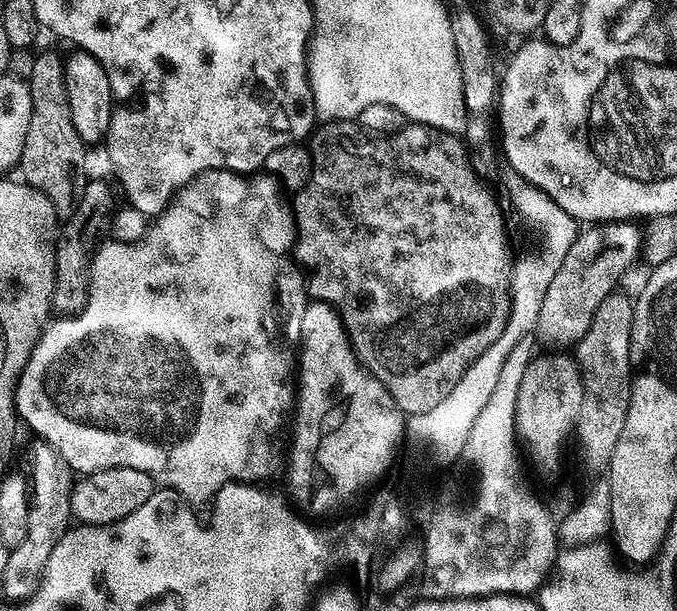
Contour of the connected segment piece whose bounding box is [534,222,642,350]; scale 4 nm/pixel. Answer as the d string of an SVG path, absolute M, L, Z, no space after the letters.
M604 222L599 226L588 226L579 233L575 242L566 250L566 258L562 258L562 266L558 266L558 274L550 282L546 289L546 298L542 298L542 310L538 310L538 322L536 323L535 339L541 345L549 344L552 350L571 349L590 330L590 322L602 306L607 296L611 296L614 289L621 283L621 276L628 268L637 263L640 253L642 232L632 222Z

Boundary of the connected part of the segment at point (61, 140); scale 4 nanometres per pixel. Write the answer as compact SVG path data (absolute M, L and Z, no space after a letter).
M52 52L39 53L26 83L32 99L32 113L18 172L21 172L25 184L37 188L49 199L57 217L66 218L76 208L86 145L78 130L74 130L74 122L70 118L68 99L64 93L64 63L61 57L56 57Z

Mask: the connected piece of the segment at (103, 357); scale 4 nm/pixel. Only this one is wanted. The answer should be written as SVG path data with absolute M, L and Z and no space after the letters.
M213 170L210 172L202 172L195 176L189 184L185 184L175 196L172 197L171 204L155 217L147 225L144 236L138 241L118 241L109 239L107 242L101 243L100 247L92 256L92 262L88 265L88 301L83 310L79 314L71 318L62 318L58 324L49 323L39 336L39 340L33 352L30 354L29 361L26 362L25 369L17 382L16 390L16 414L21 421L28 423L28 428L45 444L49 444L51 448L60 456L61 460L65 460L72 467L73 473L87 474L89 472L101 472L107 468L129 468L130 470L140 470L142 474L146 474L161 489L167 490L175 494L181 501L187 502L189 505L204 504L213 499L218 490L231 485L233 482L251 482L250 480L264 480L267 476L272 476L276 471L281 471L282 460L280 464L280 455L286 452L286 436L276 432L284 423L289 423L290 417L294 412L294 405L298 395L298 384L294 377L298 372L298 349L300 348L300 331L302 330L302 314L304 308L310 303L310 297L306 291L306 280L302 275L301 269L298 267L294 256L294 245L296 243L296 222L292 214L289 201L284 200L285 193L279 184L267 174L244 175L231 170Z

